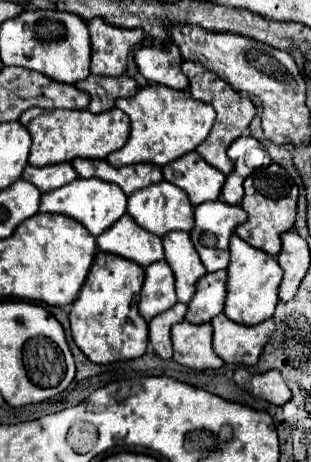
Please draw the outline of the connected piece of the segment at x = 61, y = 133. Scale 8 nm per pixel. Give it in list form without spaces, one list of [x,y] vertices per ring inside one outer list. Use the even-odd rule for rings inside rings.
[[[28,109],[20,115],[20,123],[32,135],[32,149],[28,163],[34,167],[56,165],[64,161],[74,161],[78,157],[84,159],[106,159],[108,153],[124,147],[130,137],[130,119],[124,111],[112,109],[104,113],[90,113],[88,109],[82,111],[66,111],[66,109]]]

